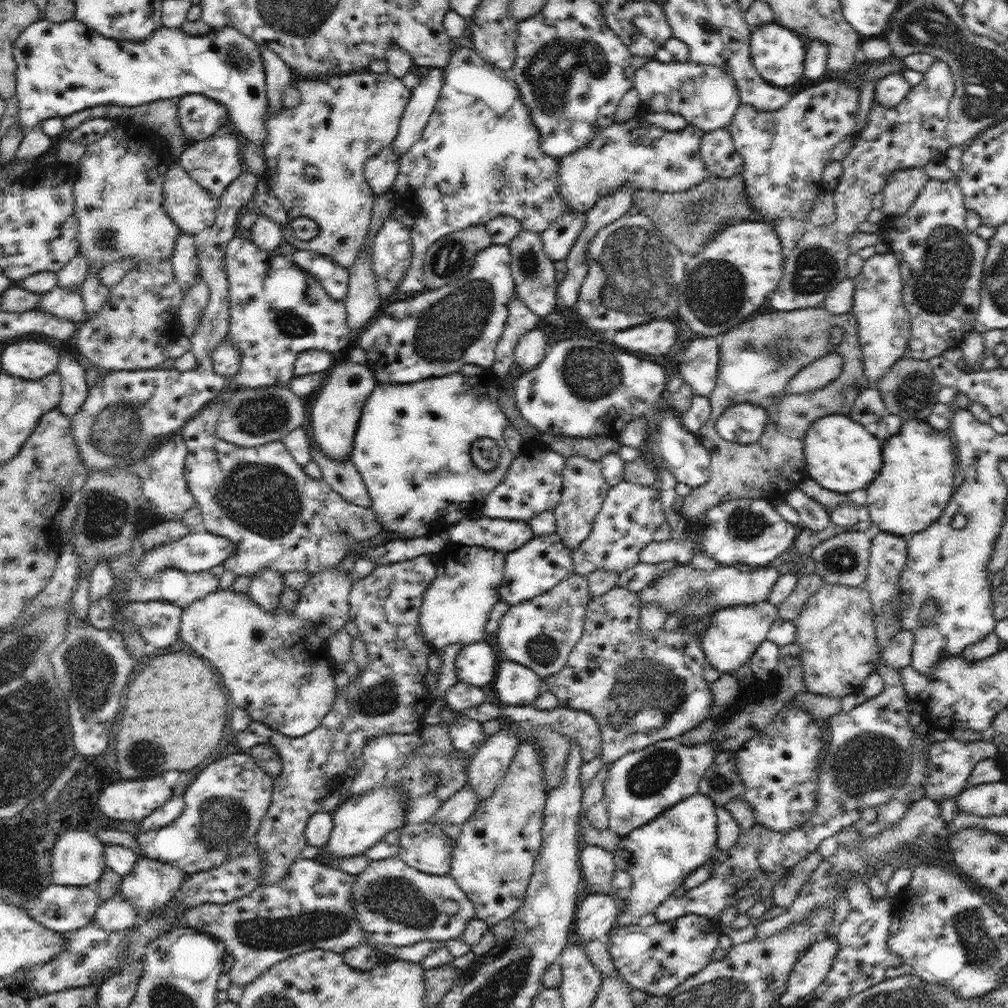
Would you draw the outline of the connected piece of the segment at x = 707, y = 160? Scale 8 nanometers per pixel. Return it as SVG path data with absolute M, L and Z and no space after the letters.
M728 129L704 133L699 154L711 177L731 178L742 175L745 170L744 161L735 150L733 136Z

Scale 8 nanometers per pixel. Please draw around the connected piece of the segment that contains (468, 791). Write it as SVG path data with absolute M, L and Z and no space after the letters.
M470 783L460 787L440 808L432 818L434 825L440 826L440 821L462 826L475 813L480 797L472 789Z

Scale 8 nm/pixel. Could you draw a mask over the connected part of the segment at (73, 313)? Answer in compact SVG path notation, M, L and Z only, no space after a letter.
M54 287L51 291L43 294L42 300L36 304L36 309L48 311L64 319L70 319L77 324L86 319L81 289Z

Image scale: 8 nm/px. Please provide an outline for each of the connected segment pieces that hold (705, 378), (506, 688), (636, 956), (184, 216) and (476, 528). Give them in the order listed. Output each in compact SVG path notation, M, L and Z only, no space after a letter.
M700 336L684 350L684 360L677 371L695 394L708 398L712 395L717 379L719 348L719 340Z
M512 660L498 661L492 690L502 704L514 706L534 705L542 694L544 680L534 670Z
M690 913L673 921L653 921L648 926L618 926L612 932L608 950L617 972L633 990L641 990L649 996L664 996L710 964L712 953L719 947L718 938L721 934L719 922Z
M177 161L170 165L162 190L164 209L180 232L195 235L215 223L218 200L190 179Z
M463 515L448 529L451 546L484 546L507 553L534 537L528 521L490 518L486 515L472 519Z

